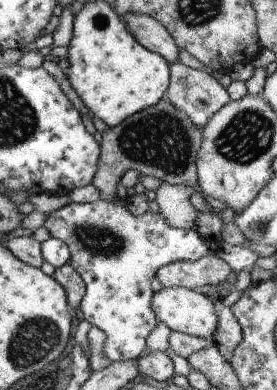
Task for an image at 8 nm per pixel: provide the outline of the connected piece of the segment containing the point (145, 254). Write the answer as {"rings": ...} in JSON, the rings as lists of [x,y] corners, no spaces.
{"rings":[[[101,198],[98,201],[92,203],[71,203],[64,206],[63,208],[50,212],[47,216],[47,219],[45,220],[44,226],[50,232],[51,237],[62,240],[69,247],[70,263],[73,265],[73,268],[81,275],[81,278],[86,284],[86,291],[79,306],[83,312],[83,318],[87,320],[87,322],[90,322],[93,326],[97,326],[97,328],[100,328],[103,330],[103,332],[105,332],[107,335],[107,342],[105,342],[104,351],[107,357],[112,361],[130,361],[131,359],[137,359],[141,355],[141,352],[145,350],[145,340],[147,340],[147,336],[151,334],[151,330],[153,330],[153,328],[155,328],[159,322],[156,319],[155,313],[153,312],[151,306],[154,292],[150,285],[151,280],[156,277],[159,268],[175,261],[194,261],[198,258],[201,258],[202,256],[210,255],[211,253],[216,252],[218,245],[213,239],[204,239],[195,229],[176,229],[172,226],[169,226],[169,224],[165,222],[164,216],[161,215],[160,212],[155,215],[148,210],[141,217],[135,217],[127,209],[127,201],[121,201],[119,199],[111,201],[110,203],[101,200]]]}

